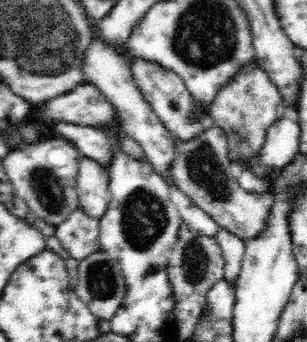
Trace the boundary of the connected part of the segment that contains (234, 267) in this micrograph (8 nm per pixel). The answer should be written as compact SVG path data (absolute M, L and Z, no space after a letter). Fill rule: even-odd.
M221 227L216 240L220 244L224 257L223 279L228 282L228 285L232 286L232 288L236 288L242 270L246 245L241 239L238 239L229 233L229 231L221 229Z

